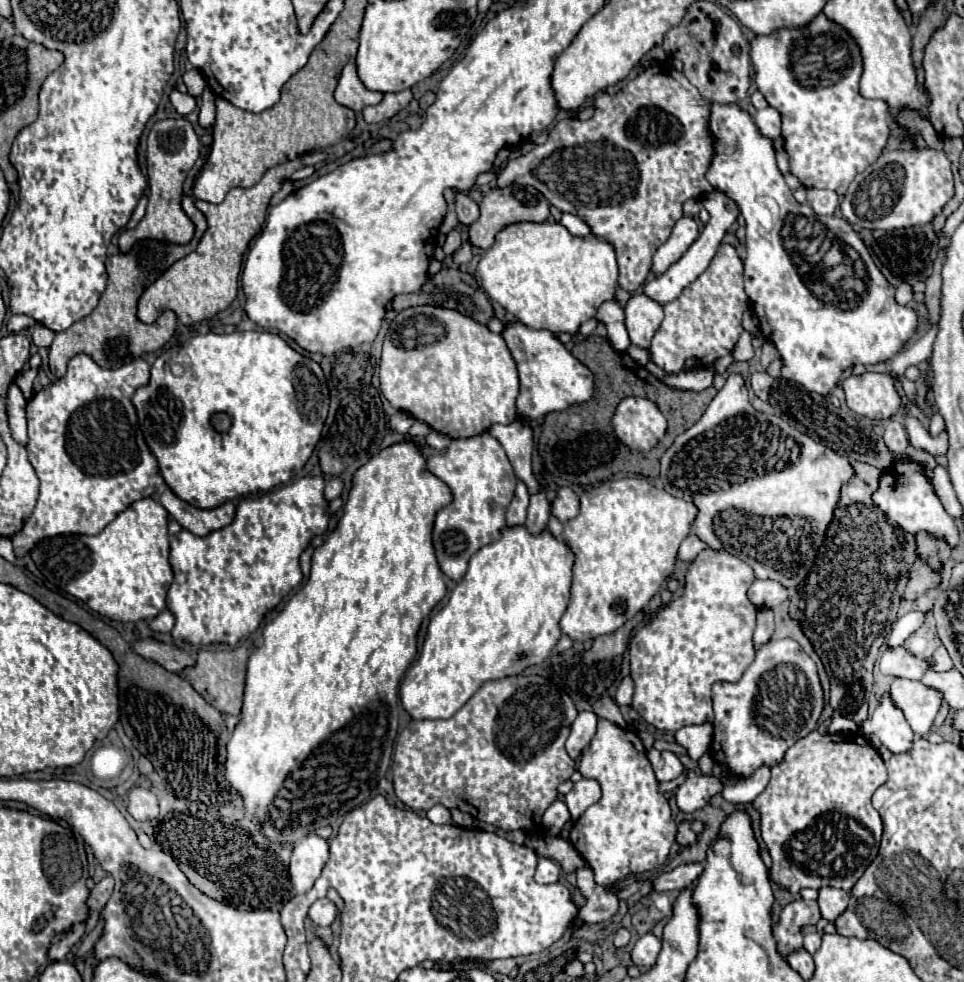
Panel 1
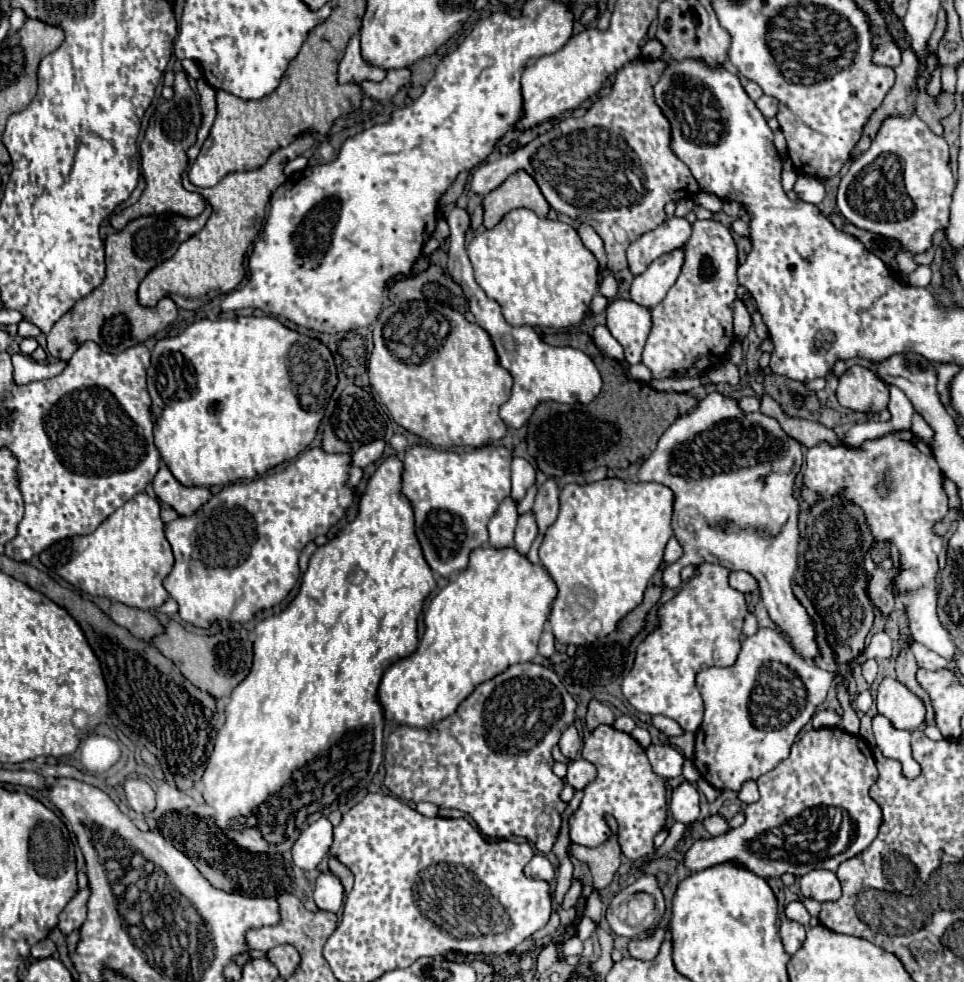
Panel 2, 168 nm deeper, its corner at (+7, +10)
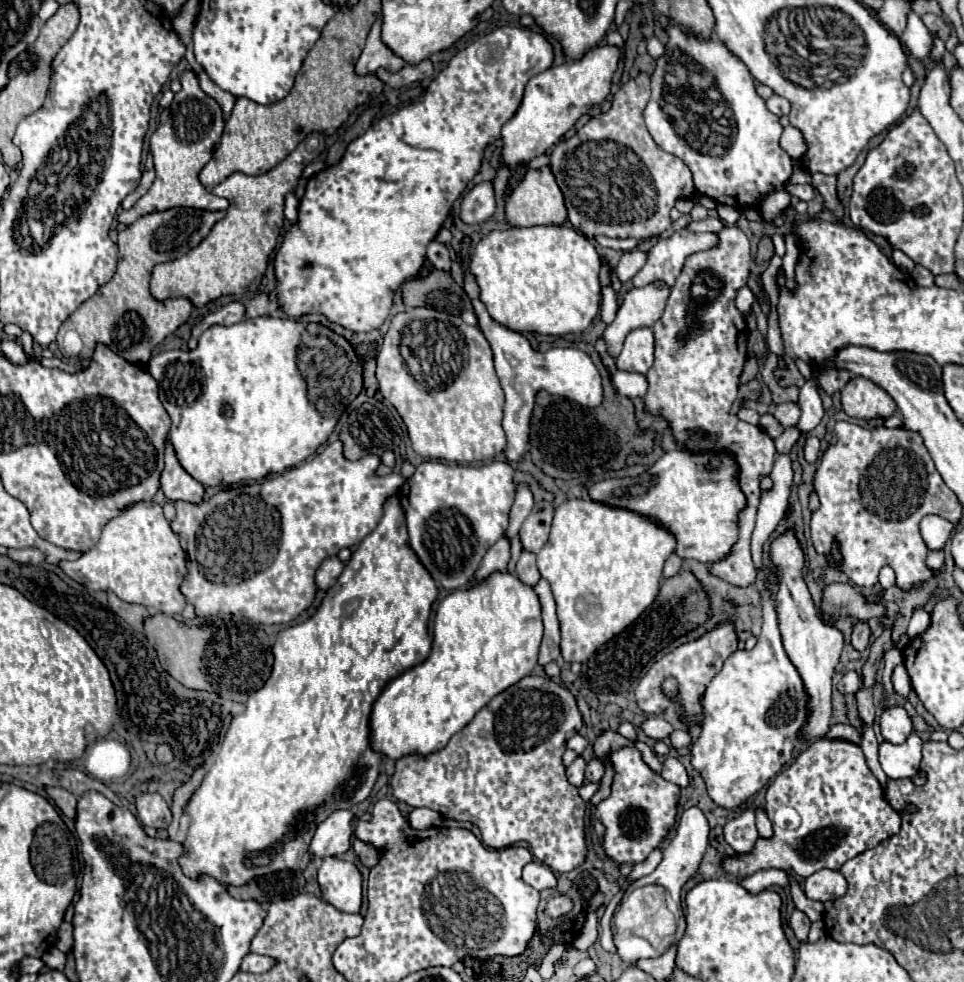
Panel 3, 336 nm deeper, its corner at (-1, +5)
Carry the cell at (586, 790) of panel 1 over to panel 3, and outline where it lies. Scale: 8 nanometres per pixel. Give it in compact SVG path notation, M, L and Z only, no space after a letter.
M592 759L588 765L586 765L586 779L588 781L600 781L602 779L602 775L604 775L604 765L602 765L602 761L600 759Z

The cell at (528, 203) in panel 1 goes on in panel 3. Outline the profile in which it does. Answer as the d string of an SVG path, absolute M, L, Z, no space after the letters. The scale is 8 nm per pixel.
M548 165L542 169L528 169L522 183L506 199L506 219L512 227L532 227L532 225L562 225L568 221L564 195L554 179Z

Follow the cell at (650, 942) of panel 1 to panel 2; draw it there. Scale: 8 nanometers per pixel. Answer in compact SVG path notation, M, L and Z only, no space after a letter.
M654 930L650 936L640 938L640 940L630 940L628 944L628 952L632 958L640 958L640 960L652 960L662 944L664 932L662 930Z

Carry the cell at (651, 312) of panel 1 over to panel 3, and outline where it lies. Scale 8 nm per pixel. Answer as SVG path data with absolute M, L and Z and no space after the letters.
M634 329L628 333L620 355L616 357L616 367L622 371L646 373L654 361L654 335L652 329Z

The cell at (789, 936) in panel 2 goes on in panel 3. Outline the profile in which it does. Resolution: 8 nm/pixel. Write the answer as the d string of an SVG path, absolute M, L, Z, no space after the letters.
M794 909L792 917L790 917L790 927L796 933L796 937L800 941L804 941L808 937L808 931L810 931L810 919L808 919L808 915L802 913L800 909Z

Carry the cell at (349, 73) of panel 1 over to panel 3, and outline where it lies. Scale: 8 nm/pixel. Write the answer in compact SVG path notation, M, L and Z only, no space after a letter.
M378 19L374 25L372 25L372 31L366 39L366 47L356 63L356 73L358 75L368 75L368 73L376 73L378 67L386 67L386 69L402 69L404 67L404 59L394 55L384 43L382 43L382 37L380 37L380 25L382 25L382 19Z

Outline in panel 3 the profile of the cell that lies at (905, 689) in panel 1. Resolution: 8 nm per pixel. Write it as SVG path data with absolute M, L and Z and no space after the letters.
M892 707L886 709L880 717L880 733L884 737L884 741L888 743L904 743L908 733L912 731L912 719L908 717L908 713L902 707Z

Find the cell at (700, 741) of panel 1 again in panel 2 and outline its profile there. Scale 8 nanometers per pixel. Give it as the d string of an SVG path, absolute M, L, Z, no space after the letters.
M654 716L652 722L654 722L654 726L656 726L660 732L664 732L666 736L680 736L680 734L684 734L684 730L680 728L680 724L678 724L676 720L672 720L672 718Z

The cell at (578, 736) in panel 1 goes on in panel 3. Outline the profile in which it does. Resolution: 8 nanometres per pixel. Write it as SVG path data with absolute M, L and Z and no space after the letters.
M578 757L578 759L576 759L576 761L566 769L568 781L570 781L574 787L580 787L580 785L584 783L584 767L586 767L584 759L582 759L582 757Z

